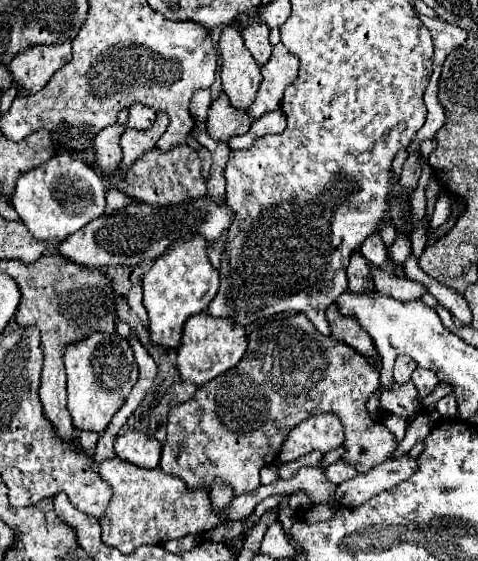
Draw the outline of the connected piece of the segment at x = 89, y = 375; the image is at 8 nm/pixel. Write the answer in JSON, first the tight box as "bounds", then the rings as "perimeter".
{"bounds":[64,334,138,434],"perimeter":[[[92,334],[64,352],[64,366],[68,380],[68,412],[74,428],[102,434],[138,380],[138,366],[128,340],[118,334]]]}

